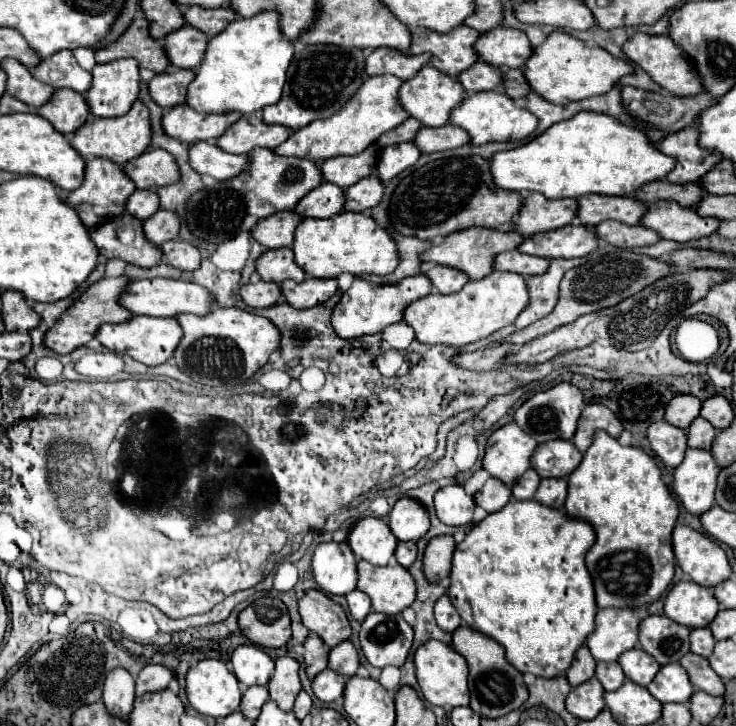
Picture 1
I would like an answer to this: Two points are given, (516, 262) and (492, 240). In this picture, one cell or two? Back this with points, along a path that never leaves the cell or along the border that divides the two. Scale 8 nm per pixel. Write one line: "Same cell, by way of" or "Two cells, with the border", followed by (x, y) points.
Two cells, with the border (493, 270), (494, 257), (498, 253), (503, 253), (504, 251), (511, 251), (514, 249), (518, 250)

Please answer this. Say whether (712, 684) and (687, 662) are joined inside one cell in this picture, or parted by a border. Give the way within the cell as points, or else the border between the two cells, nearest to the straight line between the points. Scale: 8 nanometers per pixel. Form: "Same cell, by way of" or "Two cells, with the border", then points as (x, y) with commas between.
Same cell, by way of (706, 683)

